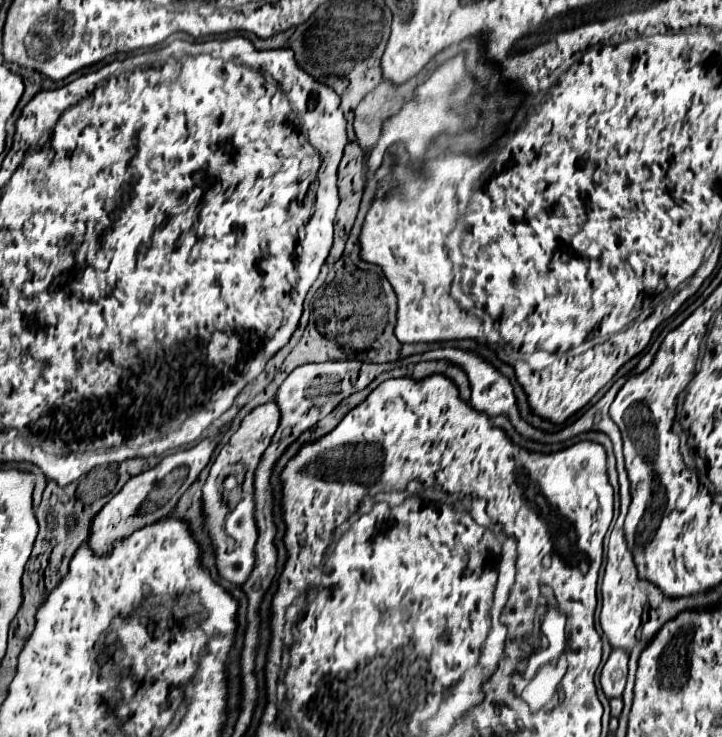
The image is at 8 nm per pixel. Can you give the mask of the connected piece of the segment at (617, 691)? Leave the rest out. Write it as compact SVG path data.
M613 650L601 670L601 688L607 698L621 698L625 688L625 652Z

